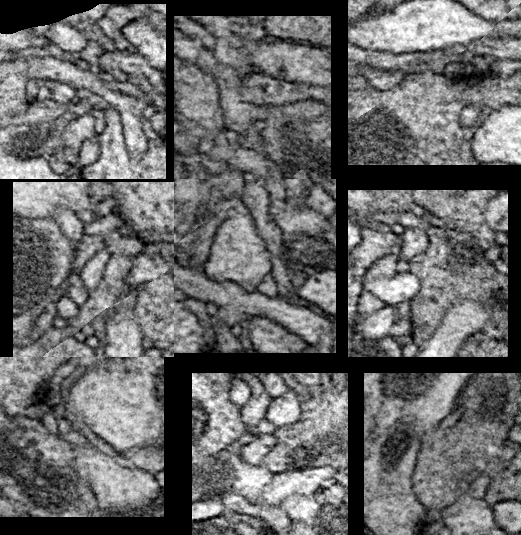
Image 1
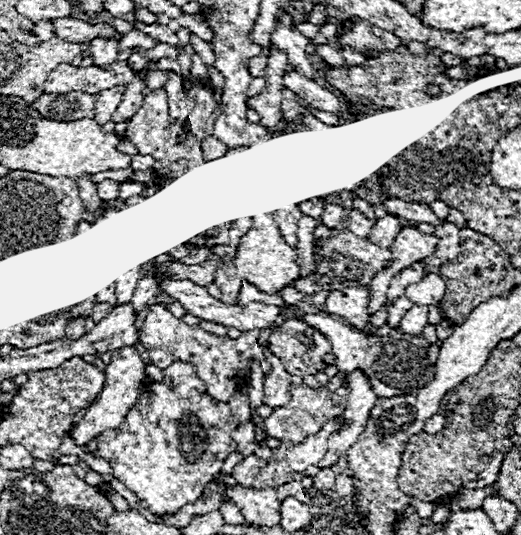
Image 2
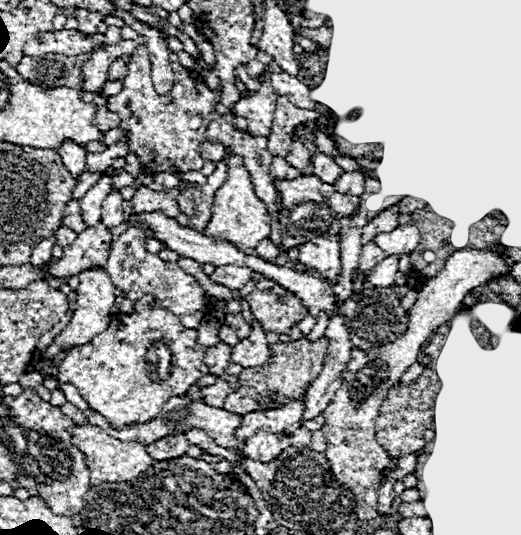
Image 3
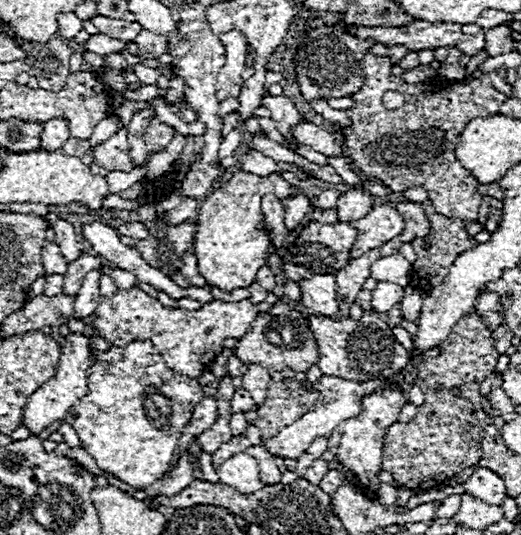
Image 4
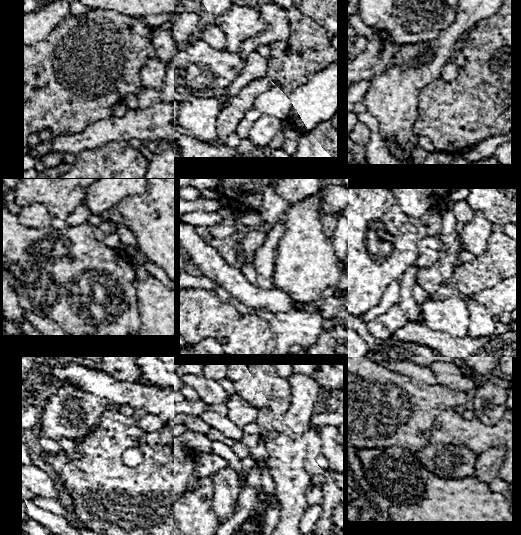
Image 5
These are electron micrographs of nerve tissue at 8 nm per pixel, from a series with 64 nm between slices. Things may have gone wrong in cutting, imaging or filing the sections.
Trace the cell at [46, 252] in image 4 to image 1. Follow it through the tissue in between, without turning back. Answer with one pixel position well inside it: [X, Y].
[79, 295]

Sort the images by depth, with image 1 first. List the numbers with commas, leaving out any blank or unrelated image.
1, 3, 2, 5, 4

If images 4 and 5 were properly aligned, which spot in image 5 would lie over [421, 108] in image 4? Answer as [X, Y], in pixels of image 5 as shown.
[158, 471]

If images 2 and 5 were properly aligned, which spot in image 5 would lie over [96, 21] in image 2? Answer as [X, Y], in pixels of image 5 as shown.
[487, 371]

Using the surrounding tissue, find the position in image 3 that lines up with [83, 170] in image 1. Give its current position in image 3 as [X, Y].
[108, 99]

